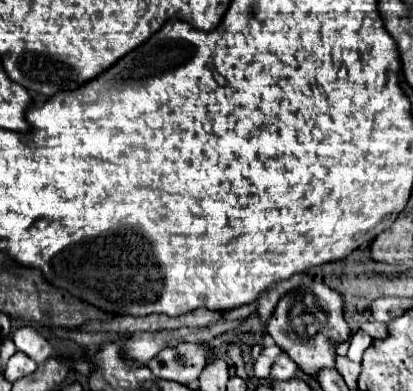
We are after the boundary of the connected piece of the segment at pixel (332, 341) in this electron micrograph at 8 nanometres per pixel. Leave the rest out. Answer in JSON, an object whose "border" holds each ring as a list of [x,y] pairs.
{"border":[[[312,282],[304,290],[296,288],[284,294],[268,320],[266,330],[276,344],[308,374],[316,374],[316,368],[334,368],[336,346],[348,340],[350,334],[350,326],[344,320],[342,296],[322,282]]]}

